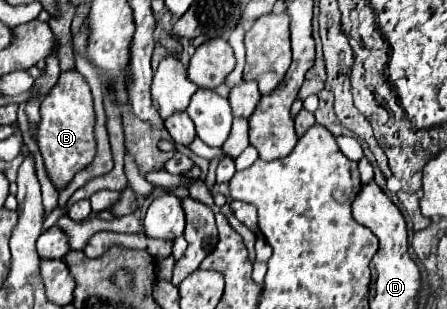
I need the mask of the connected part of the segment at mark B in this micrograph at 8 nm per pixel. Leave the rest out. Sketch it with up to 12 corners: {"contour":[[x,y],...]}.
{"contour":[[63,71],[41,103],[39,151],[61,189],[95,157],[87,79]]}

